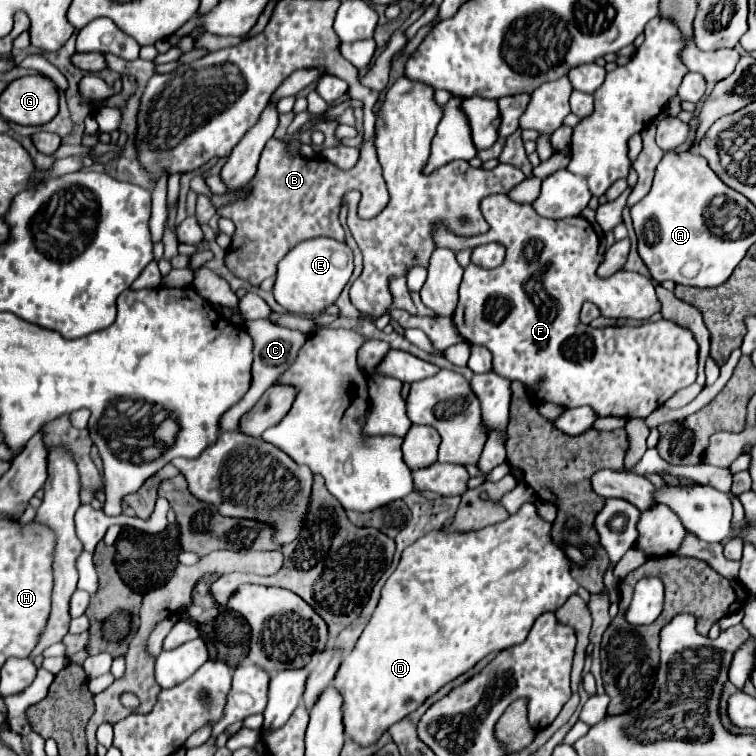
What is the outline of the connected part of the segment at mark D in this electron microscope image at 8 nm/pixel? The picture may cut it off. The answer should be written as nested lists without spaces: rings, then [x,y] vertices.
[[[528,502],[520,508],[518,514],[508,516],[504,522],[486,526],[482,530],[476,532],[468,532],[468,534],[446,534],[442,530],[434,530],[426,536],[422,536],[420,540],[416,540],[412,546],[408,546],[402,552],[402,558],[398,562],[398,568],[394,570],[394,574],[386,580],[384,588],[382,588],[382,596],[380,602],[368,622],[368,626],[364,628],[362,636],[358,638],[354,650],[342,660],[338,672],[336,672],[336,682],[332,682],[332,686],[342,694],[344,704],[342,704],[342,714],[344,714],[344,734],[354,740],[358,746],[372,746],[376,744],[382,734],[396,722],[400,722],[402,718],[406,718],[410,712],[414,712],[418,706],[424,704],[424,700],[432,694],[436,694],[444,684],[452,682],[454,678],[462,676],[464,672],[468,672],[470,668],[474,668],[484,656],[488,656],[490,652],[500,652],[504,648],[516,646],[520,642],[526,640],[534,620],[544,614],[544,612],[556,612],[572,594],[578,592],[580,584],[570,576],[570,564],[568,558],[562,554],[562,550],[550,540],[550,528],[552,524],[548,524],[544,518],[538,516],[538,508],[534,502]]]

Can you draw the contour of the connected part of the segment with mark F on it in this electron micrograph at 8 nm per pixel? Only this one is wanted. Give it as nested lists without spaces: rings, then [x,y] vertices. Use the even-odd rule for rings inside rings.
[[[488,196],[480,204],[490,230],[480,236],[460,238],[438,228],[434,232],[434,242],[446,246],[454,252],[476,248],[480,244],[498,242],[506,248],[506,260],[494,270],[484,270],[478,266],[464,268],[464,278],[460,284],[460,302],[454,312],[454,324],[464,340],[472,344],[482,344],[494,354],[494,370],[508,380],[520,380],[526,388],[534,386],[544,378],[536,402],[556,402],[566,408],[590,406],[598,410],[598,416],[620,416],[620,418],[646,418],[656,408],[660,408],[670,396],[680,388],[696,382],[698,374],[698,342],[694,334],[670,320],[647,321],[644,326],[609,326],[590,328],[578,318],[584,302],[594,302],[602,316],[610,318],[640,318],[646,320],[660,310],[660,302],[654,290],[652,278],[638,272],[618,270],[608,278],[596,274],[604,256],[598,254],[598,240],[592,224],[582,216],[566,220],[550,220],[536,214],[530,204],[512,202],[508,196]]]

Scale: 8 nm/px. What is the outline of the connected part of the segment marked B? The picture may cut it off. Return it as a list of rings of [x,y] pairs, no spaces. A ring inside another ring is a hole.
[[[270,138],[262,150],[258,172],[248,188],[250,194],[244,200],[220,208],[218,214],[236,224],[232,246],[226,252],[224,262],[238,278],[248,280],[254,286],[260,286],[262,280],[276,276],[278,262],[304,240],[326,236],[344,242],[338,214],[342,196],[348,190],[360,190],[358,212],[361,218],[378,216],[388,204],[388,192],[374,156],[372,140],[364,144],[360,160],[352,170],[338,170],[326,160],[306,160],[302,156],[290,158],[286,154],[286,142]]]

